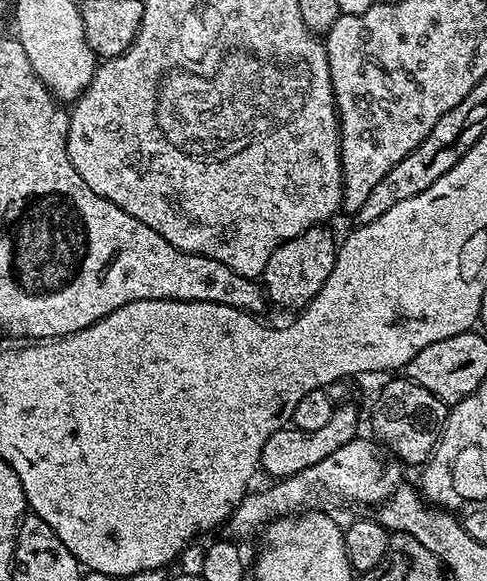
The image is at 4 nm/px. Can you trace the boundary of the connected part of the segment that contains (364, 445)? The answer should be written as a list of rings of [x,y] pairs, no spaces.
[[[355,437],[348,445],[340,445],[336,453],[316,461],[308,469],[290,475],[286,479],[271,482],[267,491],[251,490],[242,499],[242,504],[231,513],[228,520],[229,534],[235,540],[243,541],[249,535],[257,536],[269,523],[284,515],[295,516],[304,511],[326,511],[341,503],[382,503],[397,487],[403,486],[403,464],[388,457],[381,443],[373,438]]]

